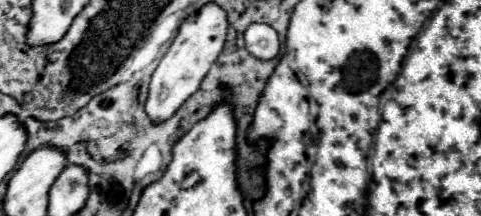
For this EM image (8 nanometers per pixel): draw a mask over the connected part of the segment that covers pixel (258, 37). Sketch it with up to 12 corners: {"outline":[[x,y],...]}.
{"outline":[[251,24],[243,33],[247,50],[261,60],[279,52],[269,24]]}

